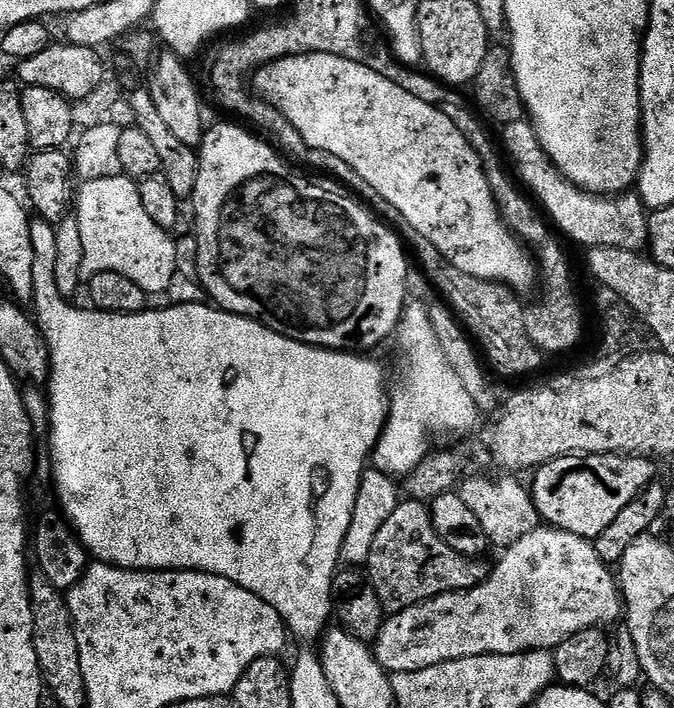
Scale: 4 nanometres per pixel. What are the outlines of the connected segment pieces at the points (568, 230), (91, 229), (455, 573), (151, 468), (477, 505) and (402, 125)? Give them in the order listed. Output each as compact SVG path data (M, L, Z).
M527 119L503 125L504 148L510 159L516 163L515 175L522 181L523 187L542 205L547 219L561 233L565 232L576 244L584 244L585 249L594 246L618 246L628 252L640 252L648 240L649 213L636 194L597 194L586 192L576 184L571 184L556 169L556 163L546 154L536 136L536 130Z
M97 175L79 185L74 215L82 230L84 271L126 274L149 294L164 292L176 276L176 244L169 233L146 214L139 196L140 185L131 176L102 178Z
M404 498L394 514L386 518L382 530L378 530L378 538L374 538L366 575L372 581L385 613L395 614L447 592L464 592L483 579L483 570L460 564L460 555L438 538L431 511L419 500Z
M36 218L29 223L28 229L36 259L31 303L36 304L34 319L46 338L52 359L50 442L72 442L72 448L104 448L104 512L96 512L96 496L58 496L63 515L84 543L89 557L101 564L113 564L115 568L209 572L230 578L230 582L242 586L242 590L250 590L250 594L258 594L262 602L270 602L295 639L297 636L300 640L319 641L329 627L328 619L331 621L334 616L332 580L336 577L342 560L340 551L352 525L358 486L388 420L390 392L384 389L383 366L371 360L368 354L316 348L312 344L291 340L256 320L236 316L207 303L176 304L173 308L160 308L157 312L145 310L134 314L102 312L91 306L75 308L73 301L60 293L54 282L54 257L58 250L56 224Z
M500 474L497 480L488 476L471 476L459 485L458 491L462 502L466 502L466 506L470 506L471 512L478 517L482 530L486 530L489 545L496 547L497 544L497 549L506 549L541 527L542 521L532 502L531 491L525 485L523 488L515 475Z
M328 52L270 61L256 68L254 78L255 91L290 120L290 125L298 130L310 149L342 158L462 274L493 280L517 294L525 294L535 284L537 287L538 269L534 257L500 216L500 208L490 190L485 161L480 159L474 146L466 142L464 129L454 126L443 107L422 102L422 98L402 90L402 86L390 82L390 78L382 78L382 74L370 70L370 66Z

